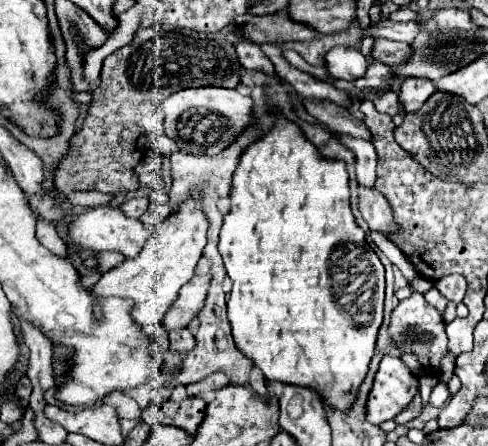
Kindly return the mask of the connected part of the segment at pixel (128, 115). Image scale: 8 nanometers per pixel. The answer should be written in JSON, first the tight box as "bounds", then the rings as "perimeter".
{"bounds":[57,30,241,194],"perimeter":[[[221,30],[217,34],[183,34],[183,32],[135,32],[131,44],[119,48],[111,56],[105,58],[101,68],[101,84],[93,92],[93,102],[89,108],[89,116],[85,118],[83,128],[71,138],[69,154],[57,170],[57,190],[63,194],[71,194],[77,190],[99,190],[99,192],[135,192],[139,188],[139,180],[135,176],[135,166],[147,154],[151,142],[143,128],[141,104],[143,100],[153,100],[161,104],[169,94],[193,88],[193,86],[221,86],[221,88],[237,88],[241,82],[241,64],[235,52],[233,36],[229,30]]]}

